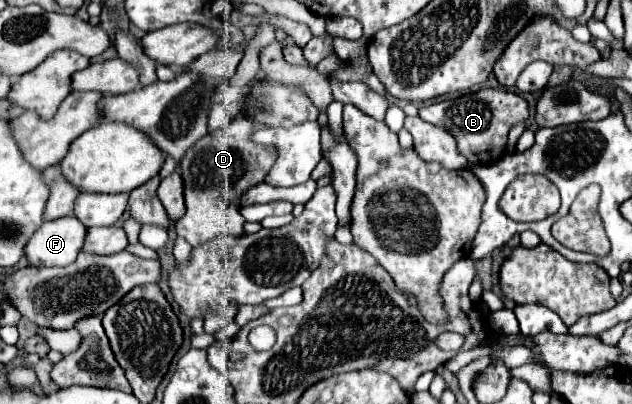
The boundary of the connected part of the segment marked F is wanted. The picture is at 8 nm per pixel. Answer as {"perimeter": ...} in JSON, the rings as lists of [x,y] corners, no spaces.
{"perimeter":[[[64,216],[52,222],[44,222],[36,234],[28,240],[24,256],[30,266],[52,268],[68,266],[76,260],[84,244],[86,228],[74,216]]]}

